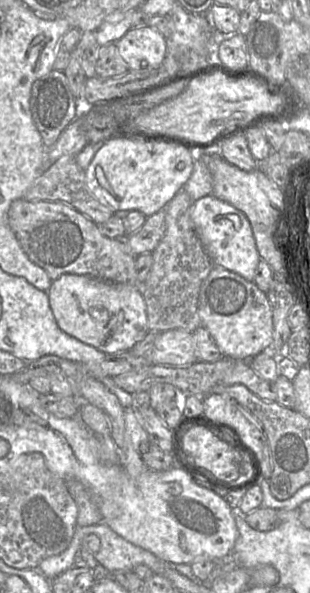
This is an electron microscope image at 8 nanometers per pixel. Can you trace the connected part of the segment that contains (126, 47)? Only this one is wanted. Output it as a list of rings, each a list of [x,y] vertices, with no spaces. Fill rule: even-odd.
[[[144,26],[131,28],[115,44],[122,61],[131,71],[150,71],[161,66],[167,55],[167,38]]]

